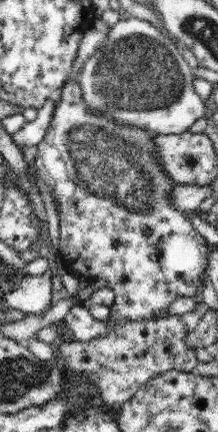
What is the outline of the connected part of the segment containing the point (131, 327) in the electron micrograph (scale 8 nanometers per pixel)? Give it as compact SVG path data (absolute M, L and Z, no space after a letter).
M167 314L160 318L152 316L142 322L124 320L122 324L114 324L110 334L106 336L85 342L73 338L68 343L54 347L61 367L86 373L90 382L96 385L104 404L116 412L151 378L174 369L194 371L198 361L195 351L187 346L187 332L187 326L180 315Z

